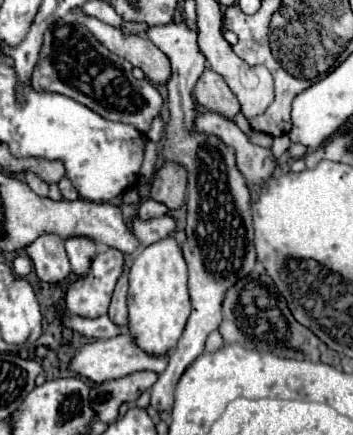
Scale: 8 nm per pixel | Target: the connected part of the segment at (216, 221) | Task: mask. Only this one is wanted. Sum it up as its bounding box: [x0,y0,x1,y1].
[147,22,257,412]

